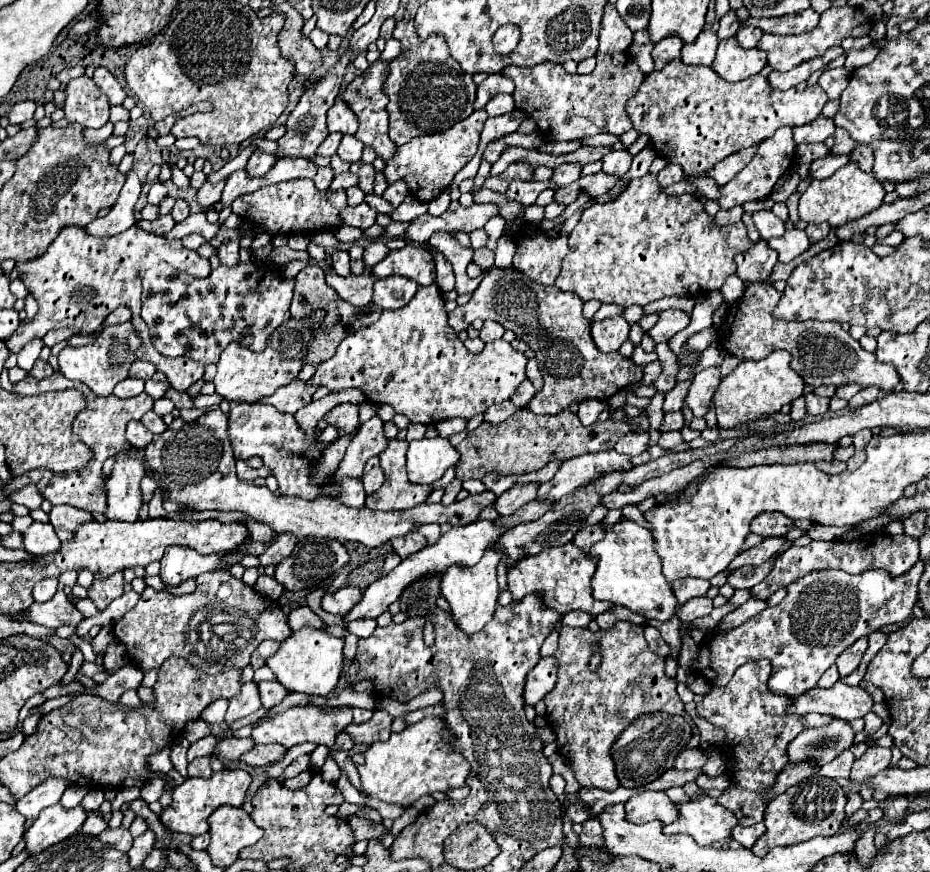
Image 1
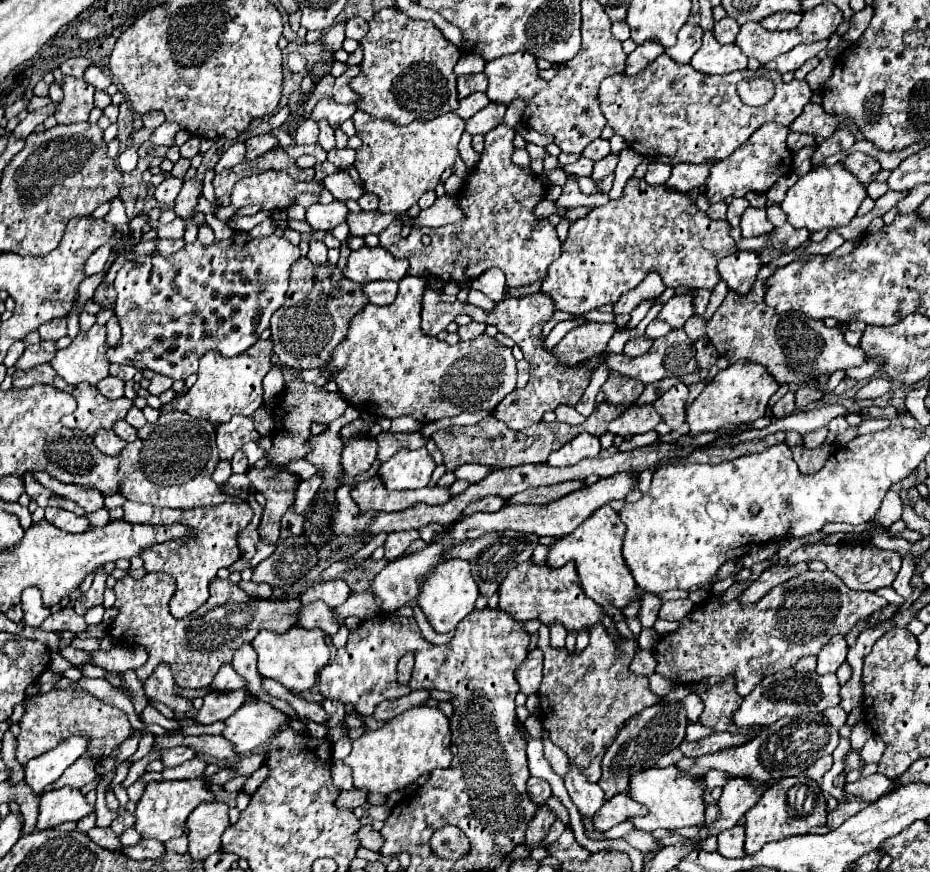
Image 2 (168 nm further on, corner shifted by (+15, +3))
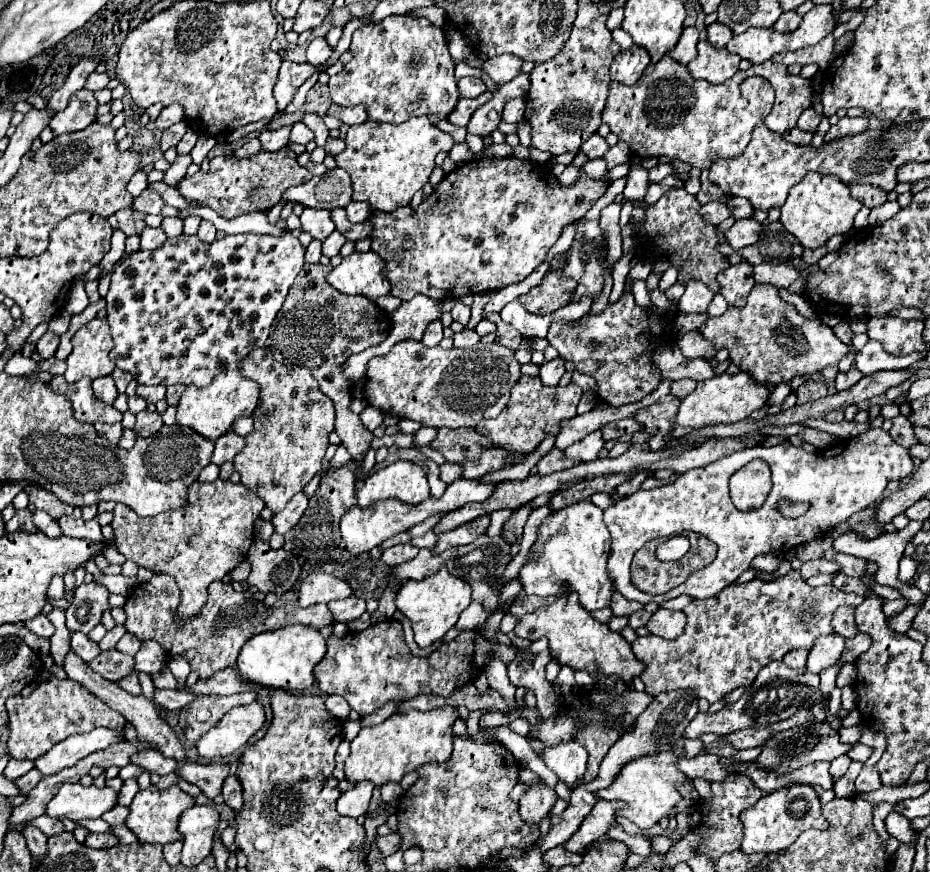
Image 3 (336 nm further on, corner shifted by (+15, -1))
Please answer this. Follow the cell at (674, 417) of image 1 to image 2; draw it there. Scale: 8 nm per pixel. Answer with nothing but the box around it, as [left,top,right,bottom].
[608,404,660,436]

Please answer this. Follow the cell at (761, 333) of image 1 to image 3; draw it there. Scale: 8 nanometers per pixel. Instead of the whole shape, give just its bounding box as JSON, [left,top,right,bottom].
[702,284,850,386]

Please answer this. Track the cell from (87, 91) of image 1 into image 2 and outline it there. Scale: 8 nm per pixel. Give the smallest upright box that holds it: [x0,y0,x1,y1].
[56,76,94,124]

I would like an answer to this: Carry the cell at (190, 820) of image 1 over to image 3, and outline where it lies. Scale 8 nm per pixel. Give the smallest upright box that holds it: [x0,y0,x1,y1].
[126,786,196,844]

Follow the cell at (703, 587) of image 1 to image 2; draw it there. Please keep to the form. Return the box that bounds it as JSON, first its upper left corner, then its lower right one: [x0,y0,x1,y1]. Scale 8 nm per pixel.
[638,594,660,628]

